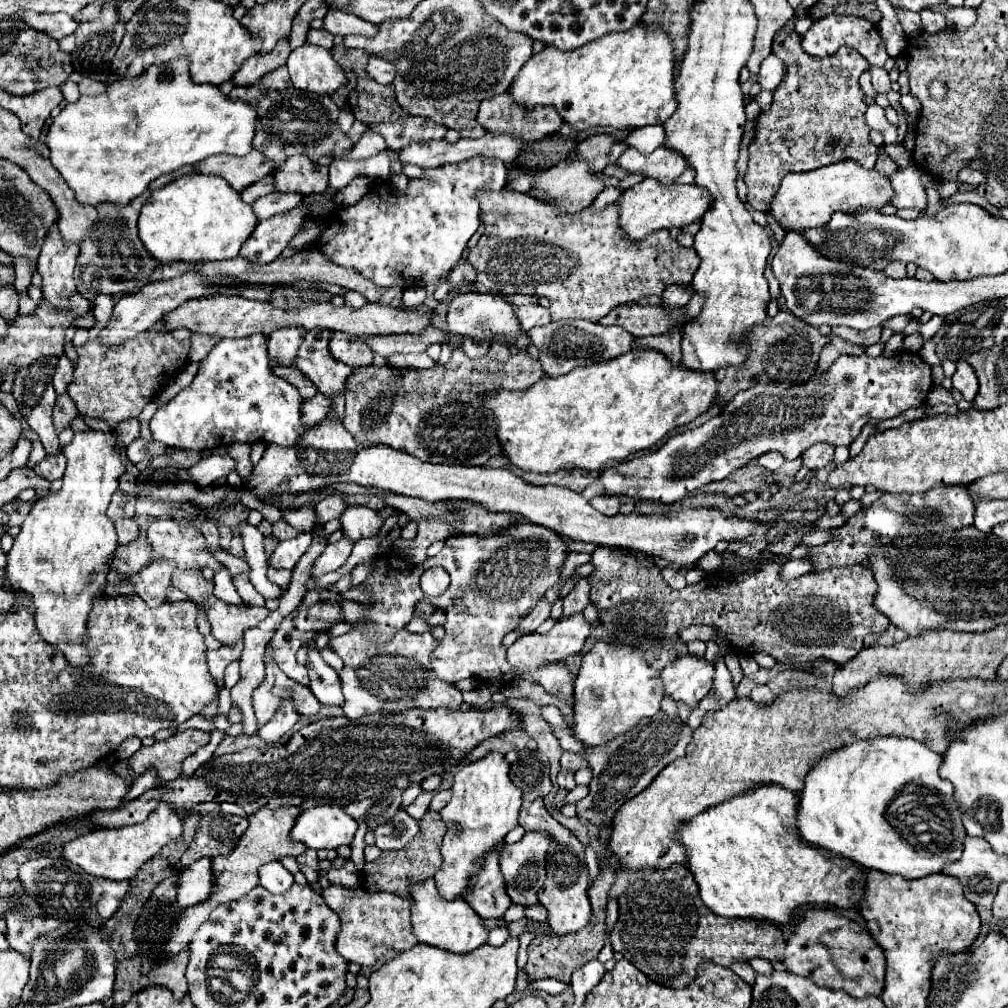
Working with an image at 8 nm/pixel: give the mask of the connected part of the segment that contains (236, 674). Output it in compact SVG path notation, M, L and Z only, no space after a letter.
M234 661L234 663L230 663L230 665L226 667L224 685L226 685L226 687L234 687L234 685L238 683L238 679L240 679L240 663Z

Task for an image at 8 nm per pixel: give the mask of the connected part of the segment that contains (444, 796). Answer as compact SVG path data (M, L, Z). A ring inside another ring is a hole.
M440 789L440 791L434 795L434 799L432 799L432 803L430 803L430 809L432 809L432 811L440 811L440 809L450 801L450 797L452 797L452 791L450 791L450 789Z

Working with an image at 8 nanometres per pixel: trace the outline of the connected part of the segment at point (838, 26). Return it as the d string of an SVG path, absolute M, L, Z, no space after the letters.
M826 15L818 21L814 21L814 25L802 35L802 47L804 51L808 51L810 55L816 55L816 57L826 57L826 55L832 55L836 53L840 47L850 47L850 49L856 49L870 65L878 65L878 67L884 67L886 59L888 59L888 53L884 49L884 41L876 29L876 25L872 25L870 21L866 21L864 17L854 17L854 15Z

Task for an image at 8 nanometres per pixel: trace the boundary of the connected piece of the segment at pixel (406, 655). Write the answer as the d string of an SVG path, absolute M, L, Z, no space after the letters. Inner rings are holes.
M372 621L356 623L350 632L334 637L329 642L330 647L342 657L344 667L338 671L344 695L344 717L360 719L364 715L372 715L378 711L404 711L404 709L438 709L438 707L462 707L462 691L456 685L444 683L434 677L430 669L430 655L436 639L430 633L408 633L400 629L386 643L372 643L366 637L366 631L372 629Z

